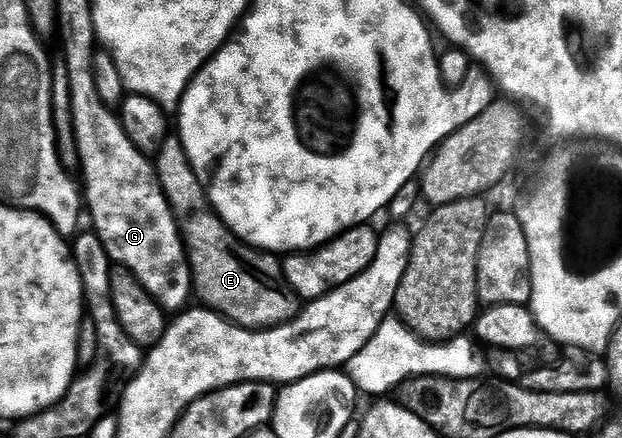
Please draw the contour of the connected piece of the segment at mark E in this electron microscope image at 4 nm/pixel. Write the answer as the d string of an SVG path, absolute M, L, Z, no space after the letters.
M168 135L158 146L153 163L163 192L181 221L193 267L193 288L203 299L200 301L233 323L251 329L267 329L295 319L301 311L301 301L287 285L280 257L276 253L253 248L239 239L211 207L204 181L193 170L189 154L178 135Z

